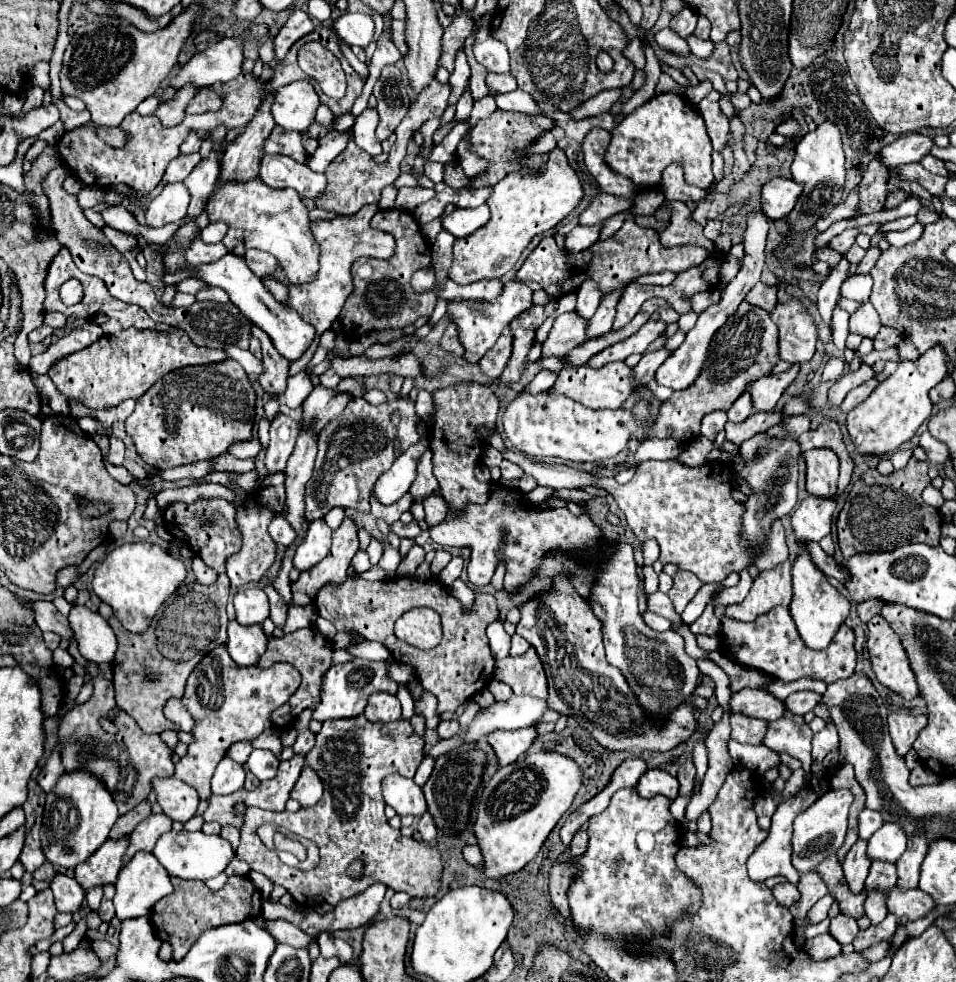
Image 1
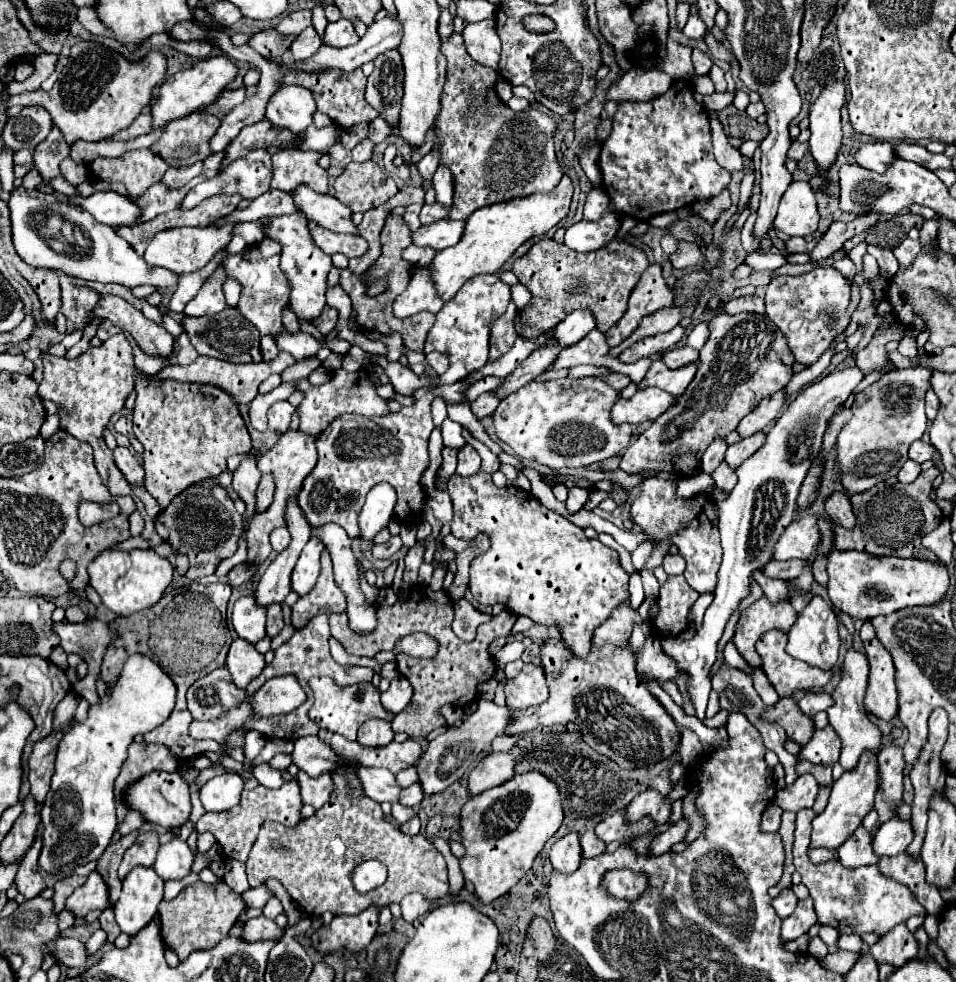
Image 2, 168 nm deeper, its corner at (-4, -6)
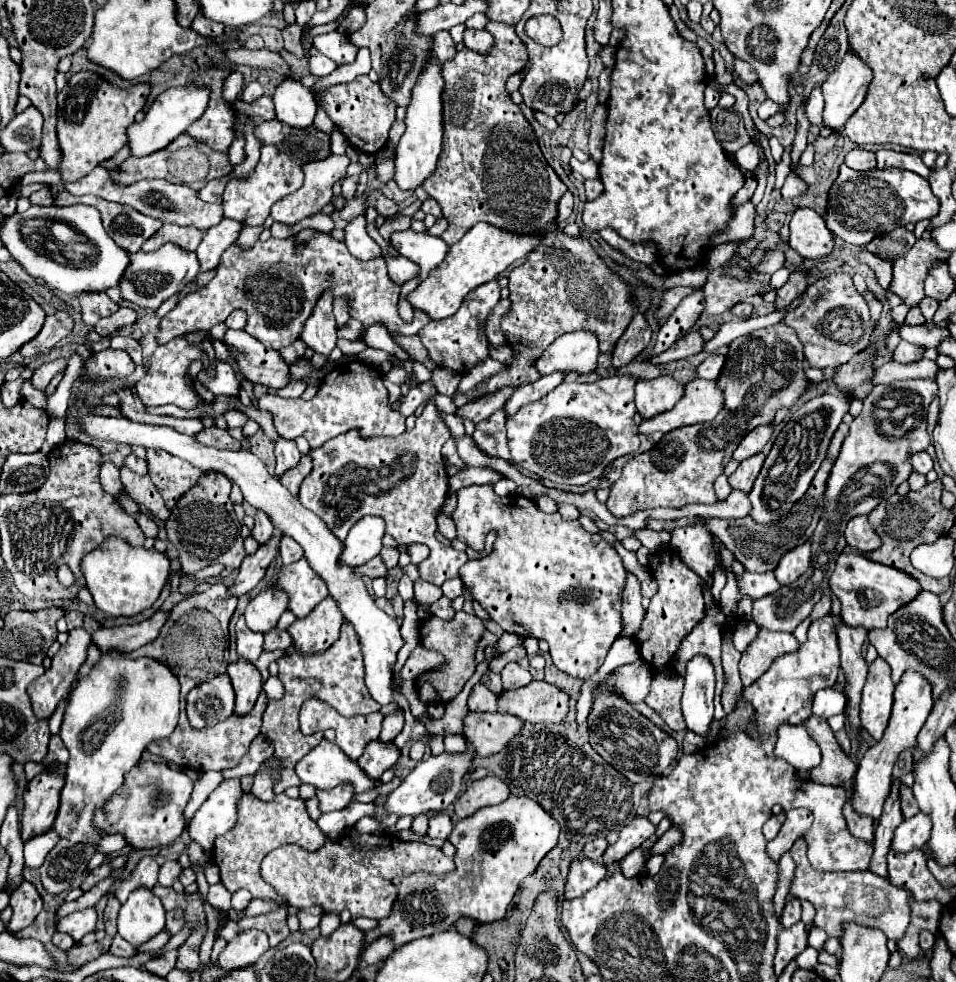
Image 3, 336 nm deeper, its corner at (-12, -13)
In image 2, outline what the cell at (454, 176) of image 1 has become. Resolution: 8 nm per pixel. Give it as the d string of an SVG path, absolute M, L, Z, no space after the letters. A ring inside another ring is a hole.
M440 165L432 177L436 189L436 201L442 205L452 205L454 199L454 175L448 165Z

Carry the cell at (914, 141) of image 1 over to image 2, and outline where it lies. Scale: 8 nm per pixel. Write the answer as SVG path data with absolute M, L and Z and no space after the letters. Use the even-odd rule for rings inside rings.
M876 141L876 143L866 143L858 149L856 153L858 165L876 173L886 171L886 167L890 167L890 163L894 163L898 157L894 155L894 145L886 143L886 141Z

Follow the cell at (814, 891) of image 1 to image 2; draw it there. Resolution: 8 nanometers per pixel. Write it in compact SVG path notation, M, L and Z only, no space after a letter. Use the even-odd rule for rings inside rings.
M802 899L796 907L796 911L782 921L782 939L792 941L800 935L804 935L814 923L818 921L818 915L814 915L814 903L812 899Z

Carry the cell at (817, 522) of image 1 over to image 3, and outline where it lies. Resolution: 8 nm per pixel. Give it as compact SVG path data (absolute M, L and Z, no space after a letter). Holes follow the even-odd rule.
M804 542L782 556L778 568L774 570L774 576L780 582L780 586L790 586L808 570L808 566L810 566L810 542Z

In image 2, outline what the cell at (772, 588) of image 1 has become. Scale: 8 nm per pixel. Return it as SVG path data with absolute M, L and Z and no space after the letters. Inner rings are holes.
M762 597L754 601L740 613L740 619L734 629L734 645L740 655L754 667L760 667L760 655L754 651L754 643L760 639L762 633L770 629L788 631L796 621L796 611L788 599L782 603L770 603L770 599Z

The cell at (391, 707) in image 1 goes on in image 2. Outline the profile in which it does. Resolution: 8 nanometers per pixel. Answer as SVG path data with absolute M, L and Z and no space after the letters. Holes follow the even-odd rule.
M368 719L360 729L358 729L358 741L362 745L374 747L374 745L388 745L394 739L392 723L384 719Z

